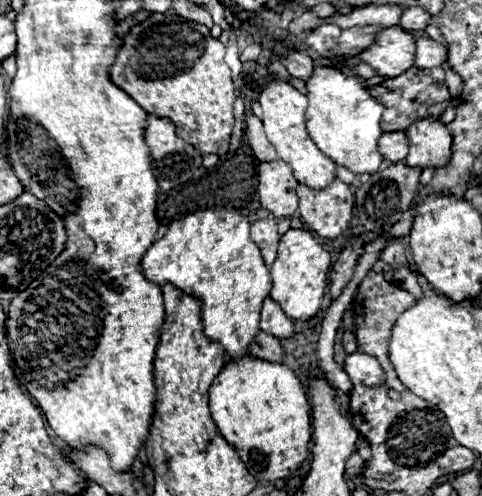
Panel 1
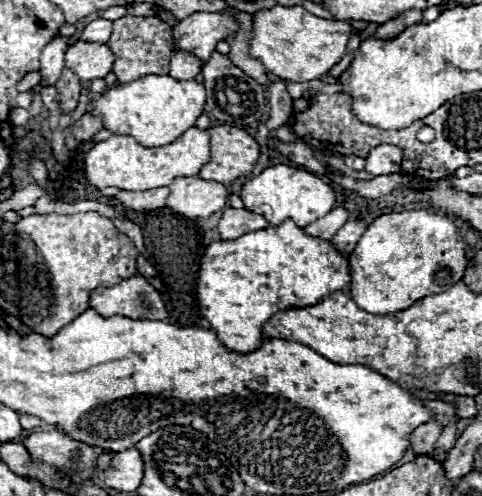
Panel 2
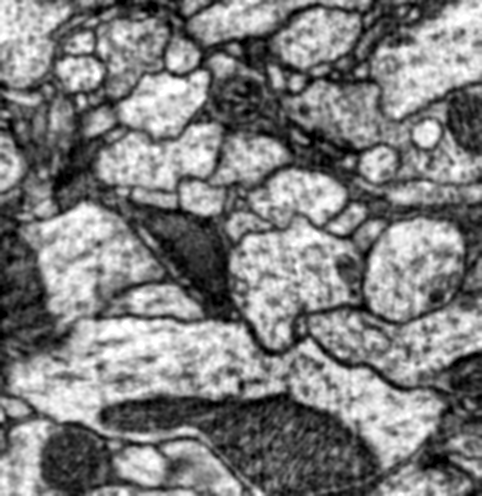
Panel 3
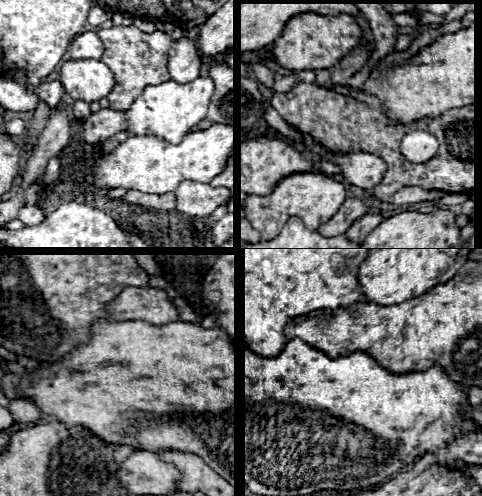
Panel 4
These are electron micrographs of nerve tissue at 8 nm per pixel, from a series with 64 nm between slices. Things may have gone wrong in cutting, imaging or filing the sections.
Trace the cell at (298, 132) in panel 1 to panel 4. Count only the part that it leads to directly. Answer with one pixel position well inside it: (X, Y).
(146, 163)

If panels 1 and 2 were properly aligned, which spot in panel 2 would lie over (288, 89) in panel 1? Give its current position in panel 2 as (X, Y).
(95, 150)

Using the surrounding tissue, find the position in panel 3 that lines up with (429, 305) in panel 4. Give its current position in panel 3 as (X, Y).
(429, 329)

